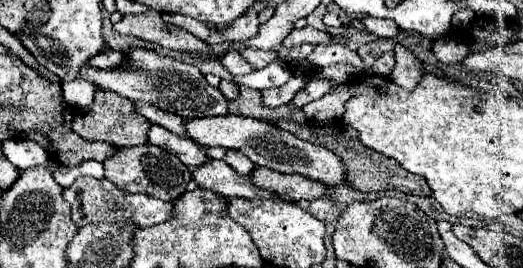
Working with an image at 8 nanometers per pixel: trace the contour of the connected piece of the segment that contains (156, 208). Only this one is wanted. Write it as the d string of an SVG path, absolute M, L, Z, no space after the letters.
M80 178L80 180L76 180L76 184L72 184L70 188L64 190L64 200L72 206L72 220L80 228L86 224L98 224L100 220L102 222L118 222L118 224L132 220L136 226L146 228L146 226L154 226L154 224L166 222L172 216L176 216L172 202L164 202L164 200L158 200L158 198L148 196L148 194L122 192L118 186L114 186L106 178L100 178L100 180Z

